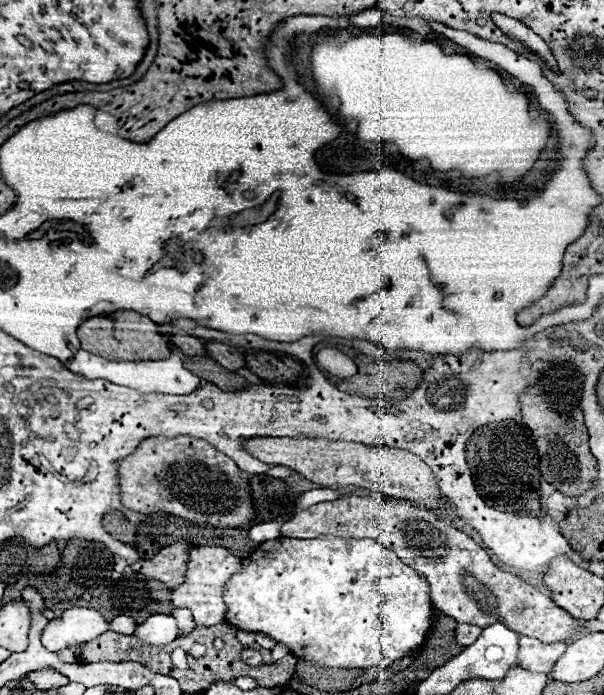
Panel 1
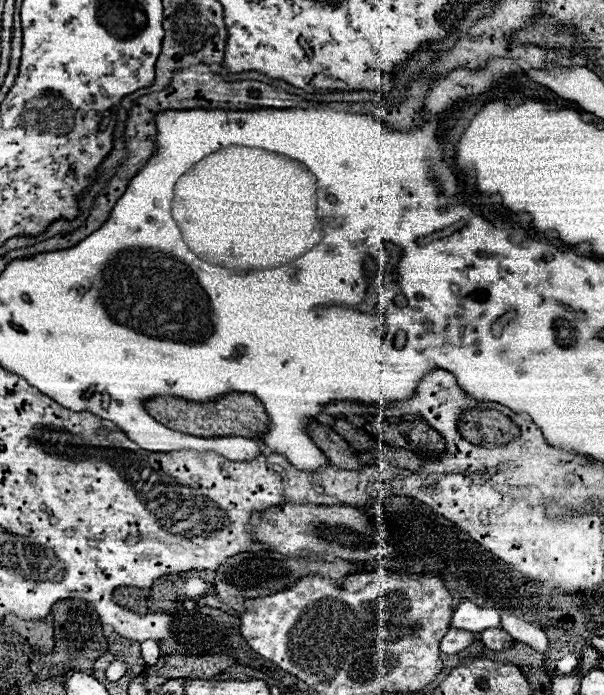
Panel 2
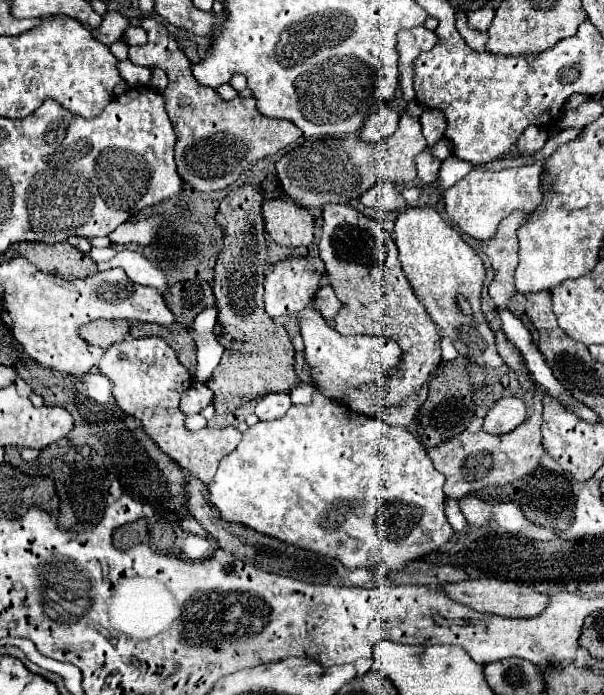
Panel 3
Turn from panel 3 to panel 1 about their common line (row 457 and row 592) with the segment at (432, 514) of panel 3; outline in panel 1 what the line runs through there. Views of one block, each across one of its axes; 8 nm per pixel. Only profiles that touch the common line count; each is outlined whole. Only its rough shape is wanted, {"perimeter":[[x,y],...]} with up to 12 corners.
{"perimeter":[[374,540],[262,542],[226,622],[326,668],[392,664],[428,582]]}

